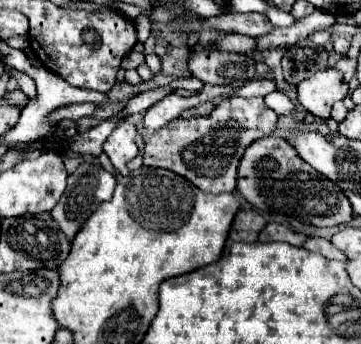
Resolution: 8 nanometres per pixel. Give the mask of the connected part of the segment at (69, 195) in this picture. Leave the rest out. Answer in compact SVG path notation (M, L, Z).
M85 163L83 167L79 167L79 171L69 175L67 181L67 189L63 193L63 197L59 199L59 203L53 207L53 219L59 223L61 231L73 239L77 235L77 231L81 229L81 225L89 219L89 215L99 207L101 201L109 201L113 195L113 189L117 185L117 181L113 179L113 175L109 171L105 171L103 167L97 167L99 163Z

